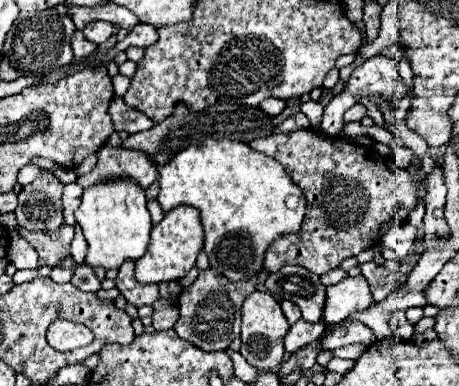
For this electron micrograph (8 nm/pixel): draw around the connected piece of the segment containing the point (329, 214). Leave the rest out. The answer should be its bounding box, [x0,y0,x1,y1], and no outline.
[249,128,417,274]

